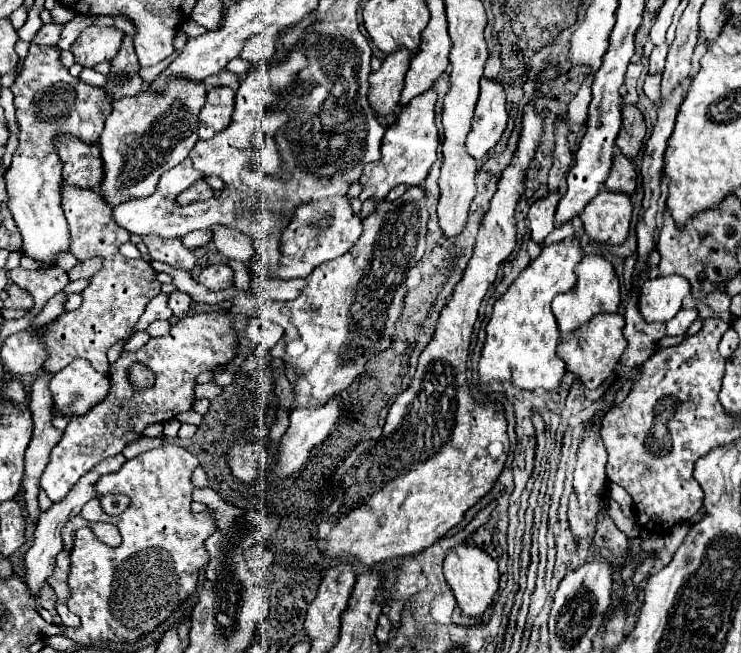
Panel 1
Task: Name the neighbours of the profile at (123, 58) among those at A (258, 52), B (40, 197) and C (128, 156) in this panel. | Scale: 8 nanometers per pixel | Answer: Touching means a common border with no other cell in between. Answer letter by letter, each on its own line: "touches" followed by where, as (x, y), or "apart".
A: apart
B: touches (108, 95)
C: touches (129, 95)

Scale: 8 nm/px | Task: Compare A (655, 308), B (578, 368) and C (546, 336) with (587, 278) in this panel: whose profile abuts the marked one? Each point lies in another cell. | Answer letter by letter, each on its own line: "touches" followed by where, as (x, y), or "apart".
A: apart
B: touches (588, 321)
C: touches (562, 293)

